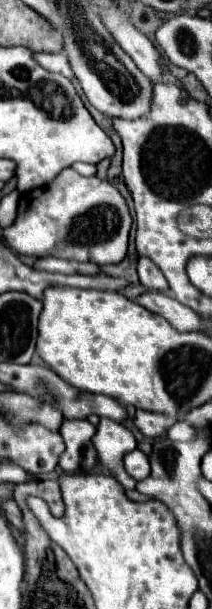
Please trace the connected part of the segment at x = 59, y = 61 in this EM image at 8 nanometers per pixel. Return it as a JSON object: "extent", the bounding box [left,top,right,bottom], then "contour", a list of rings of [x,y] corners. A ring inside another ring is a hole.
{"extent":[36,54,74,78],"contour":[[[36,54],[36,60],[42,68],[50,70],[50,72],[58,72],[66,78],[74,78],[74,72],[72,72],[72,66],[68,62],[68,56],[66,54]]]}

